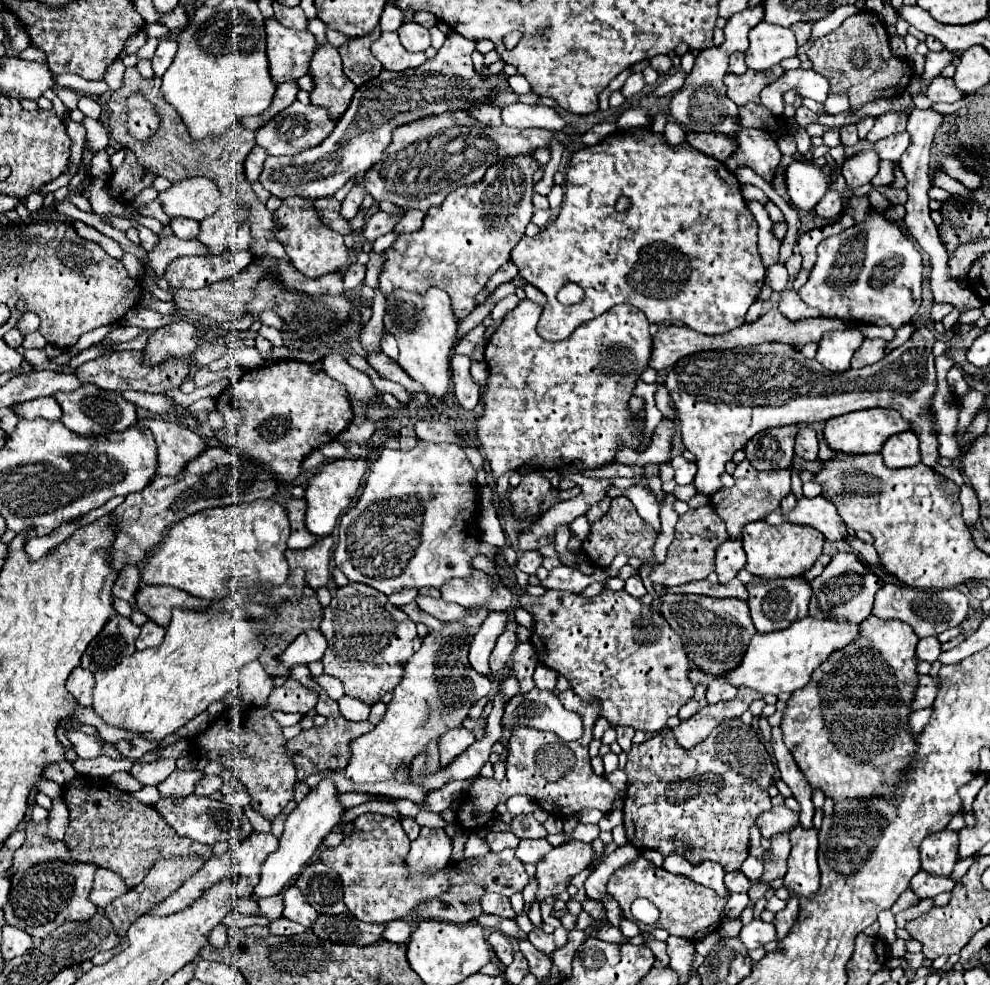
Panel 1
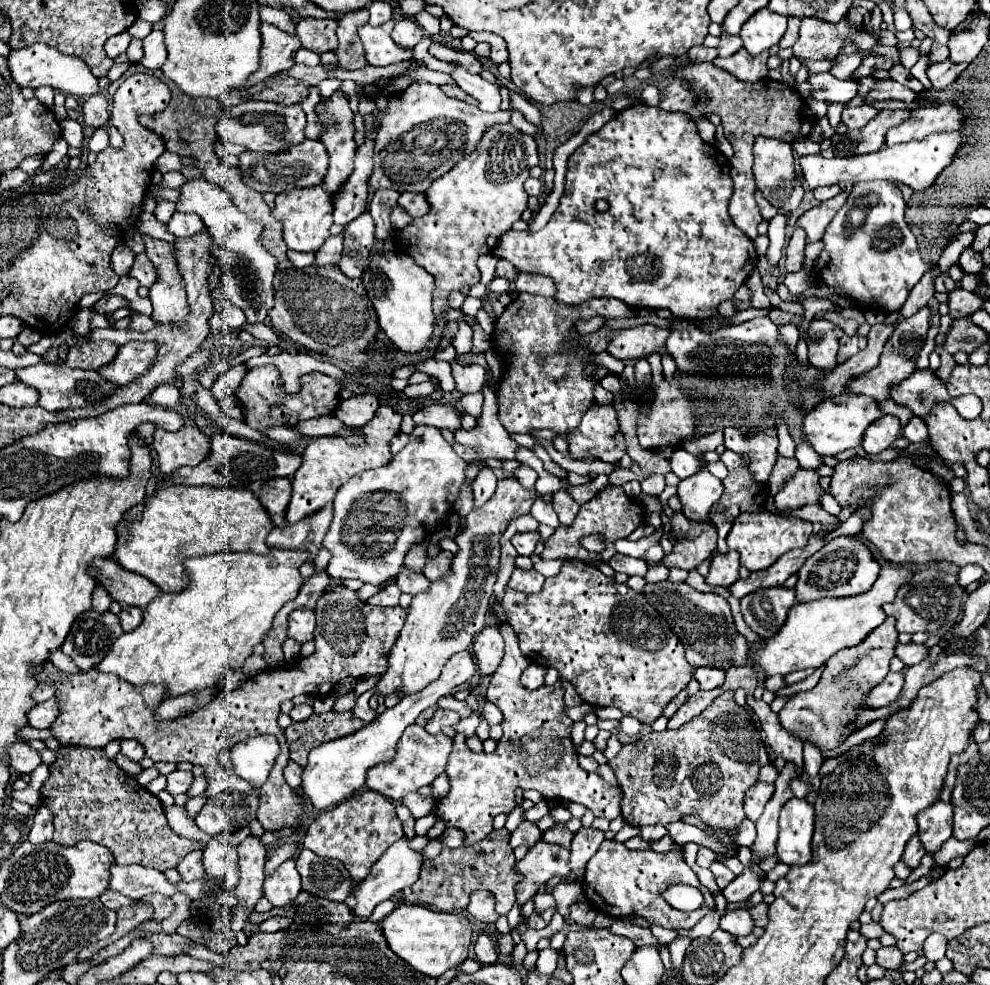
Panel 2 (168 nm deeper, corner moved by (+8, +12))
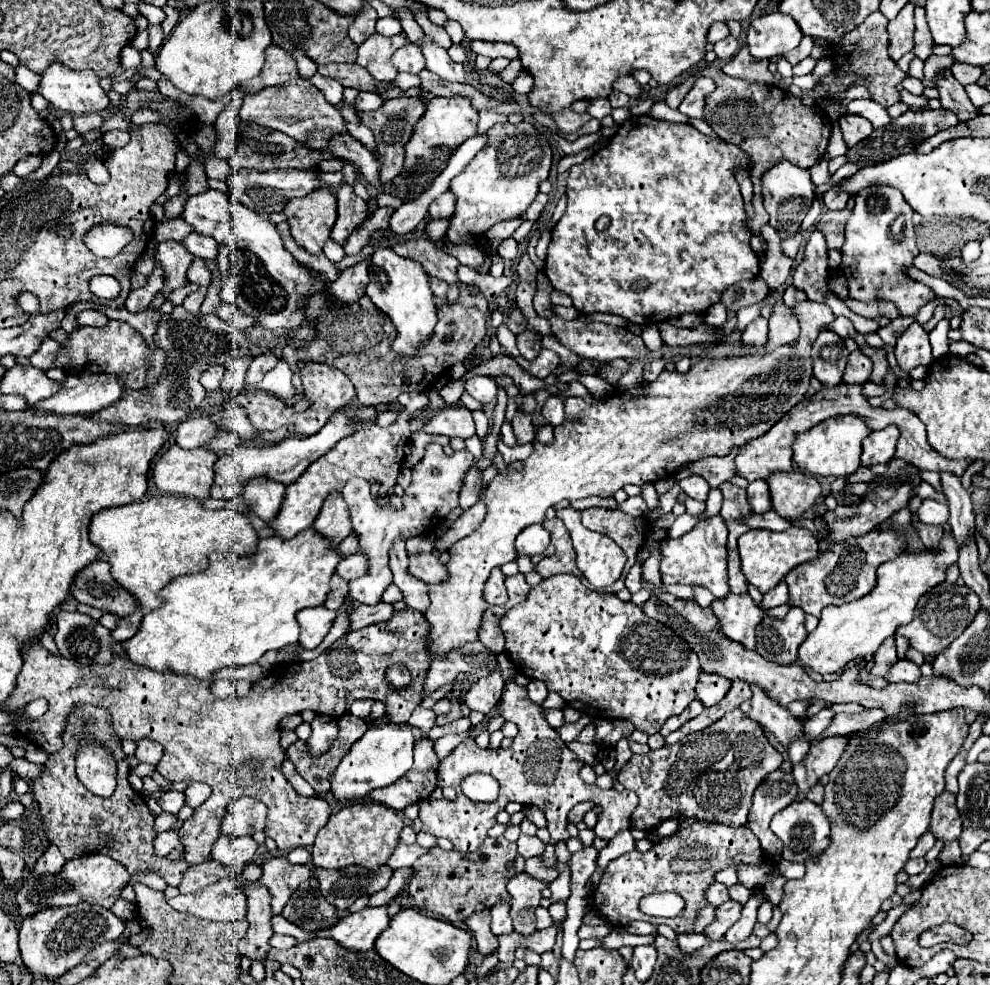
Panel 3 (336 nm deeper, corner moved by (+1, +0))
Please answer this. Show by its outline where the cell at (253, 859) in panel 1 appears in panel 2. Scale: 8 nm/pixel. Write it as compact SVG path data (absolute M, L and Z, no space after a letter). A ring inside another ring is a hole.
M249 835L239 851L239 875L241 881L235 889L235 895L239 899L237 907L231 909L231 929L241 931L243 923L249 919L251 911L255 909L255 903L259 897L263 897L263 865L267 861L267 849L261 843L259 837Z

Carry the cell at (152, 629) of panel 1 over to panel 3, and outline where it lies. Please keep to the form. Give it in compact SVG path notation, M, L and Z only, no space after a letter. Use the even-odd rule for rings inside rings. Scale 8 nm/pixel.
M136 609L132 615L118 619L116 629L112 629L112 637L122 643L122 641L130 639L132 635L136 635L138 629L140 629L140 623L142 623L142 615L144 615L144 613L142 613L140 609Z

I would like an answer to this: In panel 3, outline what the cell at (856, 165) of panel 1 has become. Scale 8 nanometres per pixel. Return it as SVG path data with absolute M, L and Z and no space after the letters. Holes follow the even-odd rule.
M940 107L940 109L922 109L922 111L906 111L904 115L894 119L890 125L886 125L878 131L872 131L870 137L866 137L862 143L848 149L846 157L848 157L850 163L856 163L860 167L878 165L878 163L884 163L886 159L892 159L892 157L914 151L914 147L918 147L918 143L924 143L926 139L930 139L938 131L954 127L956 123L960 123L956 113L952 113L950 109L944 109L944 107Z

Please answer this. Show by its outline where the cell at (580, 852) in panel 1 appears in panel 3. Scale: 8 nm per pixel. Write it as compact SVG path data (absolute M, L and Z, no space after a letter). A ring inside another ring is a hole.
M518 873L508 881L510 901L510 915L514 921L514 931L520 935L532 935L536 931L534 923L534 909L540 905L540 891L548 887L546 883L530 877L528 873Z

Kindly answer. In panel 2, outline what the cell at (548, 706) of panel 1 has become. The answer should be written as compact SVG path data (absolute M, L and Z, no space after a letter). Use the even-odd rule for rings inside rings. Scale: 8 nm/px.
M531 663L523 675L521 675L521 681L527 689L539 689L543 685L543 677L545 677L547 669L543 665L537 665L537 663Z

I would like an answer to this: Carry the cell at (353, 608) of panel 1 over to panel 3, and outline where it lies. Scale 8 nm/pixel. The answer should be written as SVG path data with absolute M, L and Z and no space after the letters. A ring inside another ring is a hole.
M410 607L396 611L388 621L368 625L364 629L352 631L338 639L332 647L328 647L320 657L312 661L290 661L290 663L280 663L278 671L272 671L264 679L256 681L252 685L252 691L246 697L226 697L226 699L216 699L210 693L212 679L210 683L198 683L198 679L174 675L172 671L150 671L148 667L138 667L136 663L130 663L126 657L114 655L110 665L92 665L92 667L80 667L80 663L74 663L74 659L66 659L62 655L54 655L48 649L42 647L42 643L30 643L30 647L22 647L22 671L18 675L16 687L10 693L10 699L2 703L2 711L6 711L16 723L18 735L26 737L30 743L42 747L46 753L56 753L62 749L62 731L64 731L64 717L70 713L70 709L76 703L92 703L108 709L112 713L112 725L114 731L120 739L132 739L138 741L142 737L154 739L162 743L164 747L164 757L156 765L160 775L172 783L176 781L202 781L212 787L212 795L204 801L204 805L196 807L194 813L182 823L178 829L180 841L184 845L184 859L188 865L198 865L204 863L210 857L210 849L220 837L220 823L224 817L224 811L228 803L238 797L238 795L250 795L260 799L268 807L268 819L264 833L266 837L272 837L278 845L280 851L292 851L296 847L312 847L316 833L328 823L332 809L324 799L314 795L306 797L300 795L292 789L292 785L286 781L286 777L280 773L280 763L286 759L284 749L280 747L280 729L278 723L286 715L302 713L306 709L314 713L324 713L328 717L342 717L348 713L352 701L356 699L372 699L372 701L384 701L386 703L386 713L388 721L392 723L408 723L408 717L412 711L418 707L422 701L422 691L424 691L424 679L430 669L430 651L426 651L426 617L420 611L414 611ZM390 665L406 665L410 675L412 675L412 685L406 691L394 691L388 687L384 673ZM34 699L46 699L48 701L48 711L38 717L38 719L24 719L20 711L32 703ZM246 761L256 763L256 783L252 789L240 789L236 785L236 769L244 765Z

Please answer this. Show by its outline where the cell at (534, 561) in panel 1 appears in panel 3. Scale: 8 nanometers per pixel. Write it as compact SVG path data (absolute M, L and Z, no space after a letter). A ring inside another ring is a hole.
M534 525L534 527L526 527L526 531L518 535L516 551L518 555L534 557L538 553L544 553L548 543L550 543L550 533L542 525Z

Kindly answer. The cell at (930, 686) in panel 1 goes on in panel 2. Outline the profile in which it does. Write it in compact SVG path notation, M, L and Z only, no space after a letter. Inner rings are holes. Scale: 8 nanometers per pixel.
M889 673L881 685L877 685L869 695L867 695L867 707L885 707L895 703L899 699L903 689L903 673Z

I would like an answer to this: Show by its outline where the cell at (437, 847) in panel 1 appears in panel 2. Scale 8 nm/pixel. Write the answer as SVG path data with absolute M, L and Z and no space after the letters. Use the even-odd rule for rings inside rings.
M403 835L399 841L395 841L395 843L377 859L377 863L371 867L371 873L367 875L367 879L353 891L353 895L355 895L355 899L357 899L357 903L355 903L355 907L353 907L355 917L367 919L367 917L373 913L375 905L379 905L379 903L385 901L385 899L391 899L397 891L401 891L401 889L409 887L411 883L415 883L415 879L419 877L419 869L421 869L423 861L425 861L425 855L423 855L423 851L411 849L409 843L411 843L411 839L405 837L405 835Z

